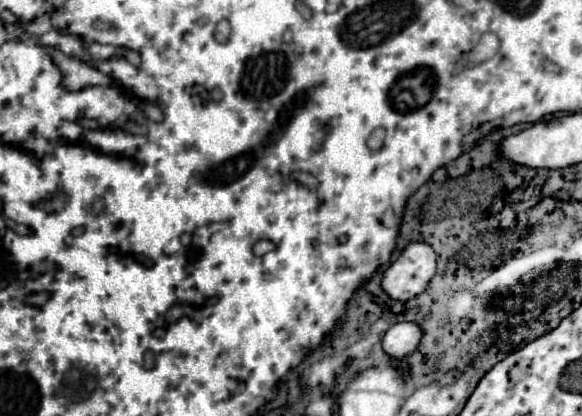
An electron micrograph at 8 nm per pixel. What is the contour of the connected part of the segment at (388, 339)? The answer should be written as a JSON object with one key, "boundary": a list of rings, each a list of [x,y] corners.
{"boundary":[[[397,323],[383,337],[383,349],[387,355],[401,359],[417,349],[421,329],[415,323]]]}

